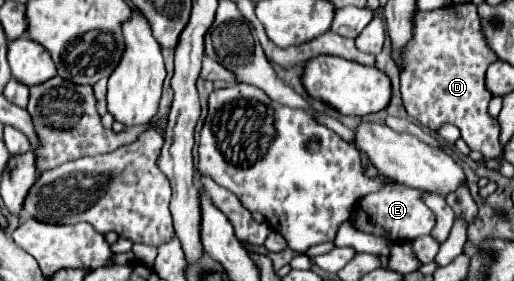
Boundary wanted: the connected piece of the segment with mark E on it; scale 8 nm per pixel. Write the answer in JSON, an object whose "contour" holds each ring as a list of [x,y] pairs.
{"contour":[[[385,186],[375,194],[367,194],[355,208],[355,222],[353,226],[361,232],[385,236],[393,242],[401,240],[415,240],[417,236],[431,234],[435,228],[435,214],[421,202],[421,190],[413,190],[407,186]]]}

